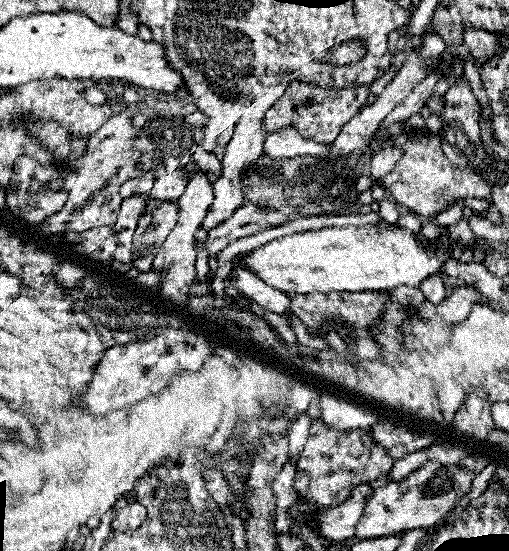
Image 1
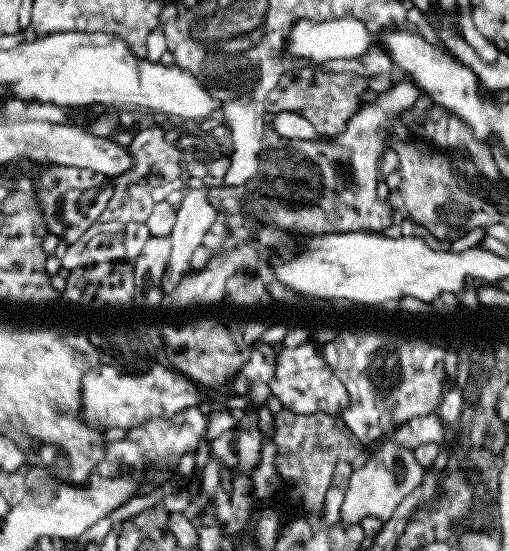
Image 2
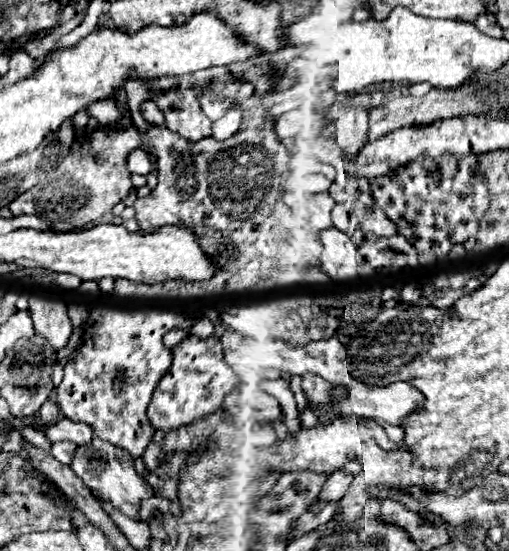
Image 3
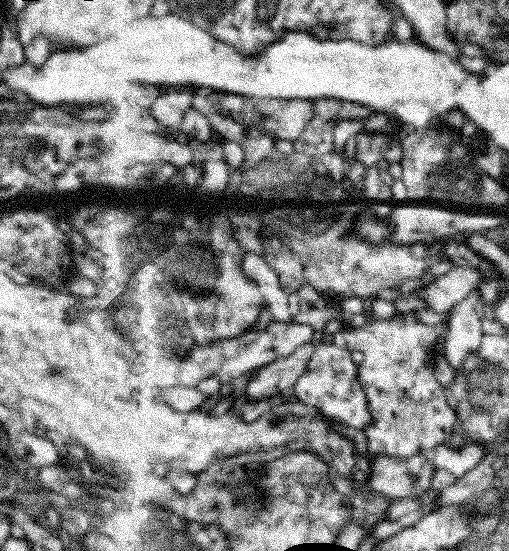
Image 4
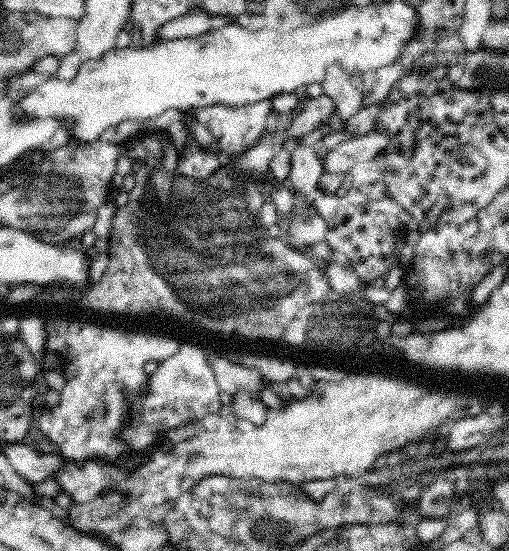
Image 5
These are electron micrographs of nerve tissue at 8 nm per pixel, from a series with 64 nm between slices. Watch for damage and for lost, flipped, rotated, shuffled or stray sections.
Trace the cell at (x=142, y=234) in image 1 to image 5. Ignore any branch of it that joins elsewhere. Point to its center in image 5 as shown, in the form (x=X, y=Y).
(x=340, y=276)

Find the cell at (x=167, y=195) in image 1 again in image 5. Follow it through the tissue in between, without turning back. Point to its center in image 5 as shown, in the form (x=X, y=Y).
(x=308, y=229)

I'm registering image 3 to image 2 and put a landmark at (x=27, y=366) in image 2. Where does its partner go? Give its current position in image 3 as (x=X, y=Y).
(x=485, y=391)

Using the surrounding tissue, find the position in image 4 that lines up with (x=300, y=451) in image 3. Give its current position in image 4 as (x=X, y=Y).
(x=217, y=443)

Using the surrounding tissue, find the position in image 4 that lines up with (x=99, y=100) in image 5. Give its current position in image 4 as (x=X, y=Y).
(x=417, y=93)

